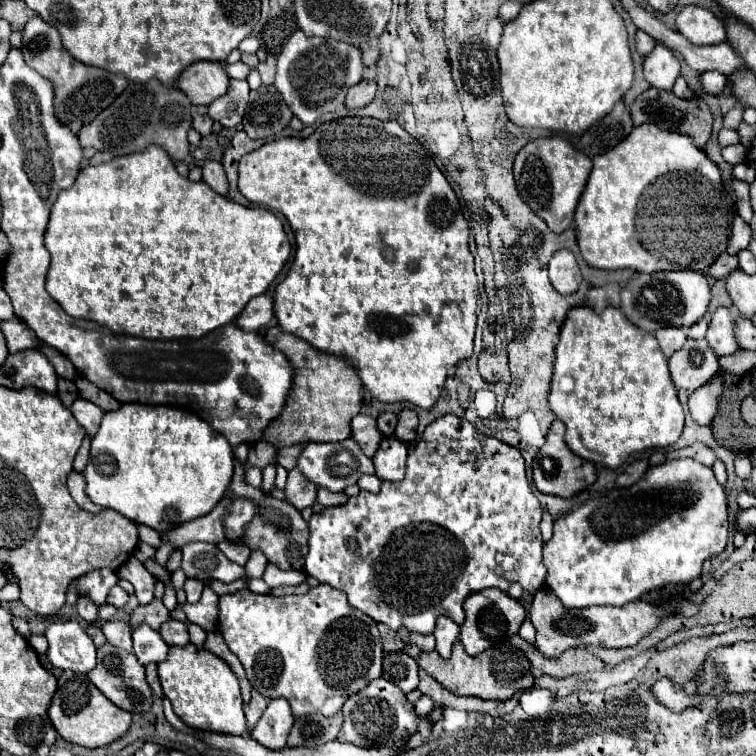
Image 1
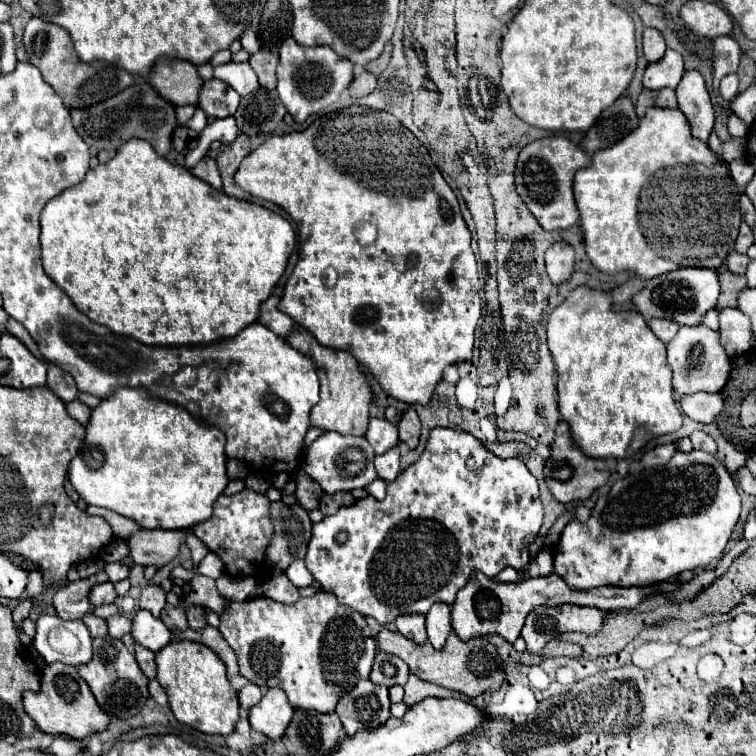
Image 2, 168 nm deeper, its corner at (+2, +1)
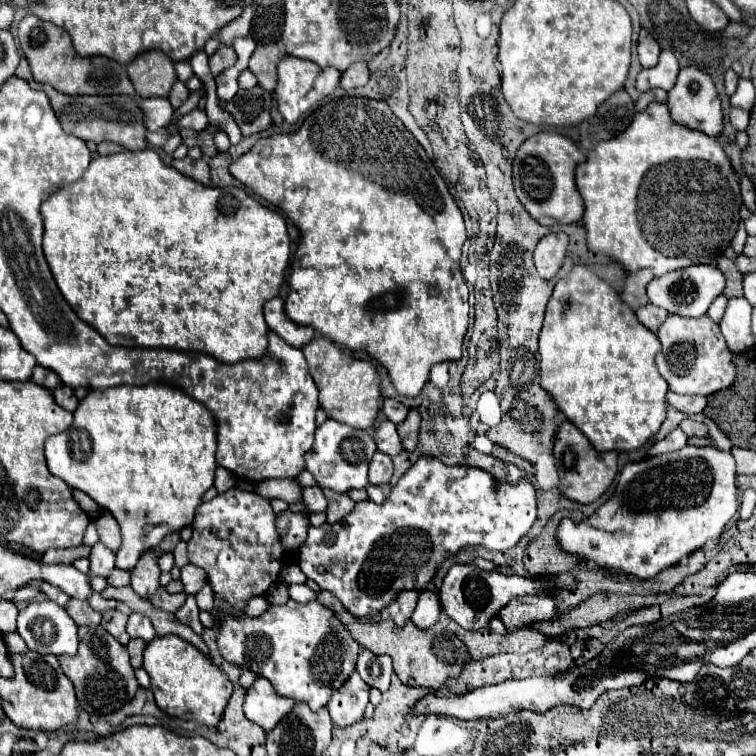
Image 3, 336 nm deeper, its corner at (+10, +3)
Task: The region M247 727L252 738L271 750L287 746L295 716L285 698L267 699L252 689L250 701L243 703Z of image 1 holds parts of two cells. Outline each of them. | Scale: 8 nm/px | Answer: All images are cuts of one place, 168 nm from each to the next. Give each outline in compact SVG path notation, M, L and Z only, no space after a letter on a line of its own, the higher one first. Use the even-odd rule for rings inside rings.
M252 689L250 701L243 703L243 710L245 712L249 731L254 729L258 720L262 717L267 702L268 699L262 696L258 690Z
M285 698L268 699L262 717L249 733L261 746L281 750L287 746L294 721L295 716L292 715L289 702Z

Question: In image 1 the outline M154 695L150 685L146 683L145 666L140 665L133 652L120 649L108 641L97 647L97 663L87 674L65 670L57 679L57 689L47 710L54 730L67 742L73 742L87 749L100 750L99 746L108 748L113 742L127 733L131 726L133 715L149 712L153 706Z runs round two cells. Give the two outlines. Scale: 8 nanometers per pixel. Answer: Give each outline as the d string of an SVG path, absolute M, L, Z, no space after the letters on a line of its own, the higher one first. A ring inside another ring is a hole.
M108 641L97 647L97 663L90 672L87 672L89 682L100 690L109 702L116 707L133 715L149 712L153 706L154 695L150 685L146 683L145 666L140 665L133 652L120 649Z
M65 670L57 679L57 689L47 710L54 730L67 742L73 742L87 749L108 748L113 742L127 733L133 714L122 710L108 701L108 698L89 682L87 674Z

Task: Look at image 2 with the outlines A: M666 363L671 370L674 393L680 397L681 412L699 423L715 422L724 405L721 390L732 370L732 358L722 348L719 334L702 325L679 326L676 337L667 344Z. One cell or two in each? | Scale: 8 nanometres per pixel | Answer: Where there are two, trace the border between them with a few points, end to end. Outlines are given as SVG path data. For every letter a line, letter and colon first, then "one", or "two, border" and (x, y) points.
A: two, border (720, 392), (701, 390), (684, 394), (680, 397)

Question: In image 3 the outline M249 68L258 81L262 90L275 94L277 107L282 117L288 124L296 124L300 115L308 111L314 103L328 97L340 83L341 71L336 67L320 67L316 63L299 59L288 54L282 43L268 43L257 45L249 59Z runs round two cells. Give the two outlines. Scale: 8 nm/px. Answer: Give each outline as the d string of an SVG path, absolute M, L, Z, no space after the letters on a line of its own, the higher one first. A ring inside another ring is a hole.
M268 43L257 45L249 59L249 68L258 81L262 90L275 92L278 81L277 70L280 61L288 55L282 43Z
M291 54L282 59L277 70L278 81L275 88L275 98L277 99L277 107L282 117L288 124L296 124L300 115L304 111L308 111L314 103L322 101L324 97L328 97L340 83L341 71L336 67L320 67L316 63L307 61L307 59L299 59Z

